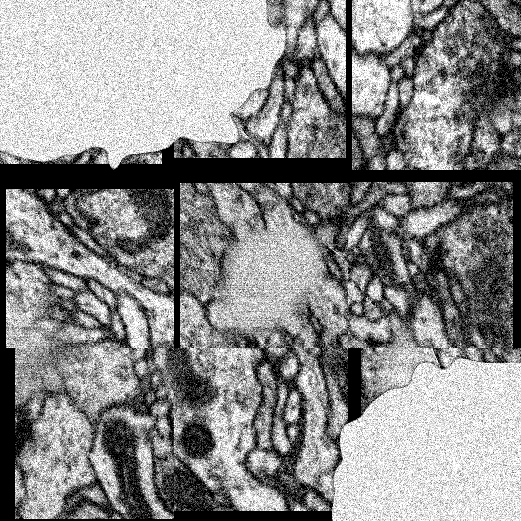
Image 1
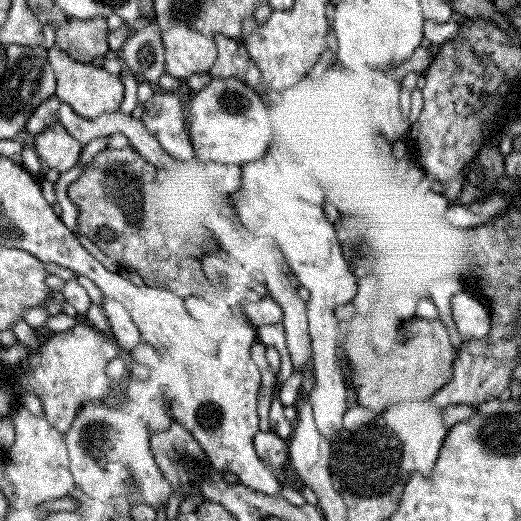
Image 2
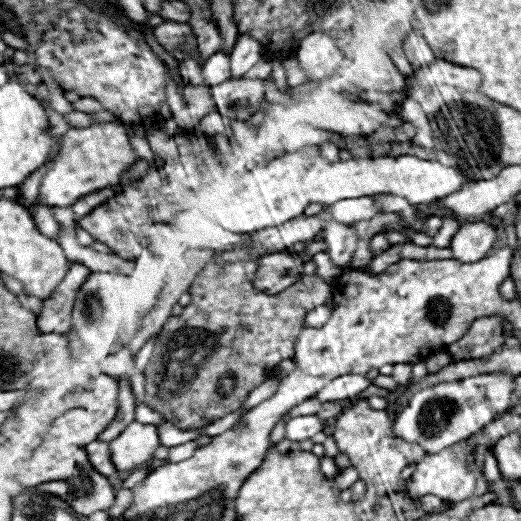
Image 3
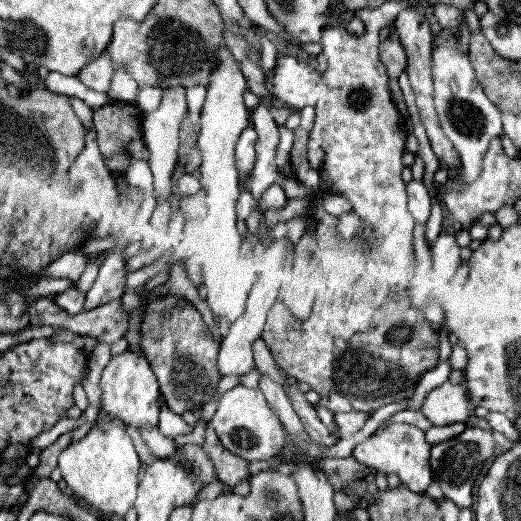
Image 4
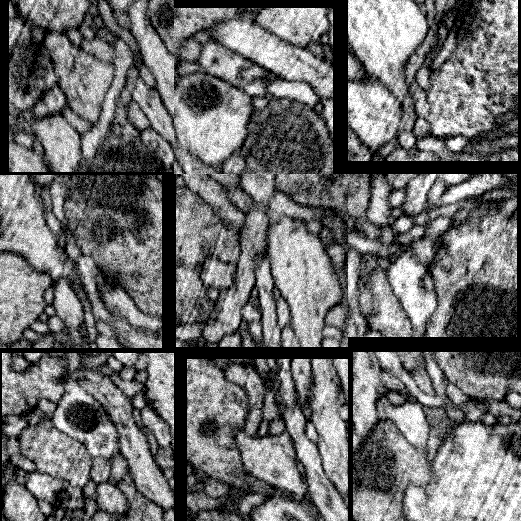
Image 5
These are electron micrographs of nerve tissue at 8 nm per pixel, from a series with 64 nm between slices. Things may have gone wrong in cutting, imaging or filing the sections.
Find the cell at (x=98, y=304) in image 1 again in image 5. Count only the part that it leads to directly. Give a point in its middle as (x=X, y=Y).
(x=68, y=309)

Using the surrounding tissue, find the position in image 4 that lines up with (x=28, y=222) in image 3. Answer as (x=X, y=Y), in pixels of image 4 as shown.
(x=163, y=459)

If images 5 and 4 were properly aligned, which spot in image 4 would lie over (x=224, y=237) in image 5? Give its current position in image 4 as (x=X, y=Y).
(x=279, y=326)

